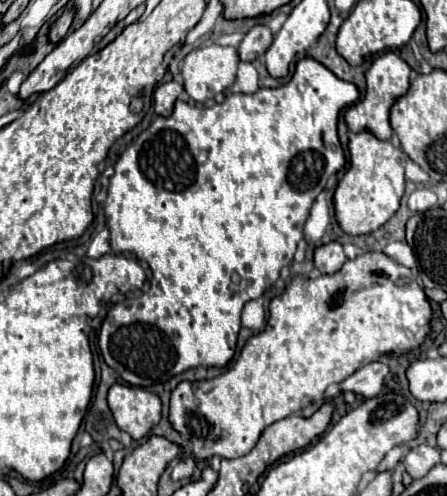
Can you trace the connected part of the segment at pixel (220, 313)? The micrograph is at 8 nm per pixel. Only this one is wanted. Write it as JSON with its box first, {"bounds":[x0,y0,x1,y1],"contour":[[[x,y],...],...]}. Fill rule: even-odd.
{"bounds":[100,57,360,387],"contour":[[[304,57],[296,63],[296,71],[292,79],[276,89],[258,89],[254,95],[246,93],[230,93],[222,105],[212,107],[198,107],[192,103],[176,101],[174,111],[170,117],[156,117],[156,121],[144,129],[138,139],[120,155],[114,165],[114,177],[110,177],[108,197],[104,202],[106,225],[110,229],[110,247],[114,253],[134,253],[140,261],[146,261],[154,271],[152,287],[142,297],[124,299],[122,303],[114,305],[100,329],[100,351],[108,367],[118,371],[118,375],[136,387],[152,387],[154,383],[164,383],[170,377],[184,373],[194,367],[224,367],[236,349],[236,337],[240,331],[240,313],[248,300],[258,299],[266,287],[274,285],[280,277],[284,265],[292,263],[296,253],[296,245],[302,239],[302,227],[308,219],[310,207],[318,193],[326,187],[328,177],[336,175],[346,159],[342,145],[338,141],[338,115],[342,107],[356,103],[360,97],[358,87],[354,83],[338,79],[330,69],[318,63],[312,57]]]}

